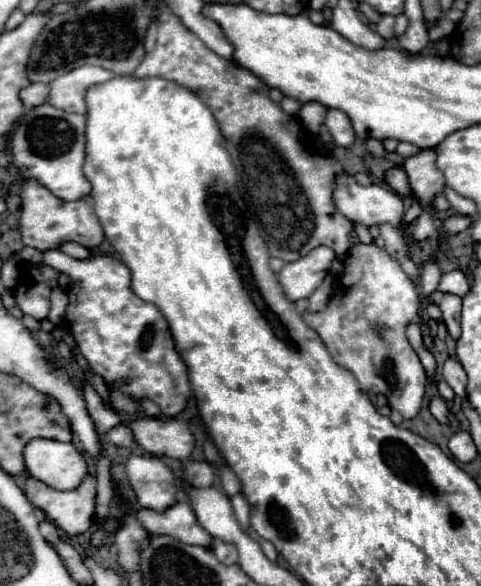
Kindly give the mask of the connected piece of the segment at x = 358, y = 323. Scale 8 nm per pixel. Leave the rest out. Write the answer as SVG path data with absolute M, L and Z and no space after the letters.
M356 243L350 247L348 257L344 259L344 273L340 275L340 287L328 301L326 309L318 313L304 313L302 317L308 327L320 333L324 345L328 347L332 359L338 365L346 367L352 375L354 371L358 371L356 379L366 393L388 395L390 407L396 407L404 419L412 419L416 417L422 403L422 395L424 395L424 367L416 351L410 347L404 335L404 329L408 323L418 323L420 303L422 301L420 301L416 283L404 273L400 263L384 247L378 247L376 243Z

